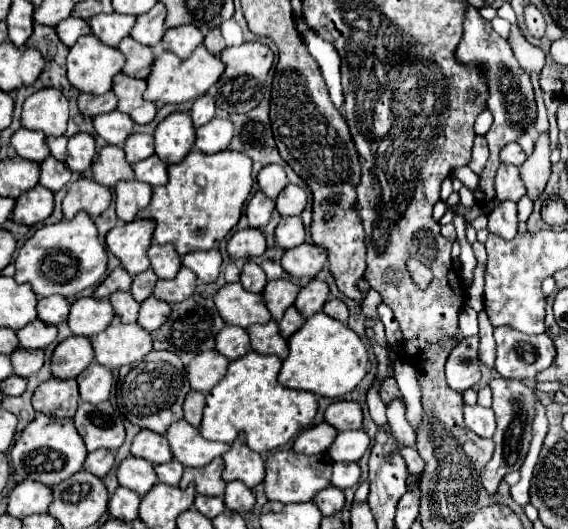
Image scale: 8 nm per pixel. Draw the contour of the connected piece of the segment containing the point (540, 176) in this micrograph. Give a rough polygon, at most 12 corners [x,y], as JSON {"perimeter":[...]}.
{"perimeter":[[549,136],[519,166],[527,196],[541,196],[549,174]]}

